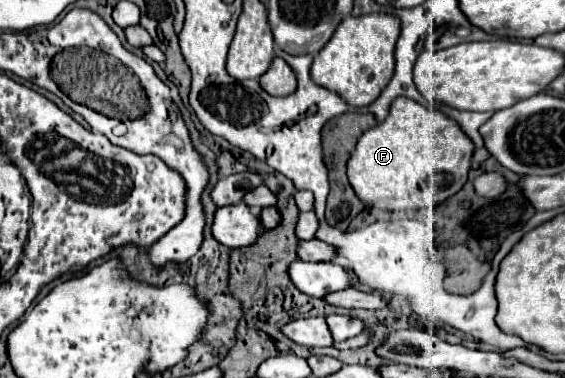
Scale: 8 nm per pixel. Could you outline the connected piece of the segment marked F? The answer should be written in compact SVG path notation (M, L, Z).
M408 97L392 103L384 123L368 129L348 161L348 181L366 205L388 211L436 207L462 189L468 179L474 143L448 115Z

